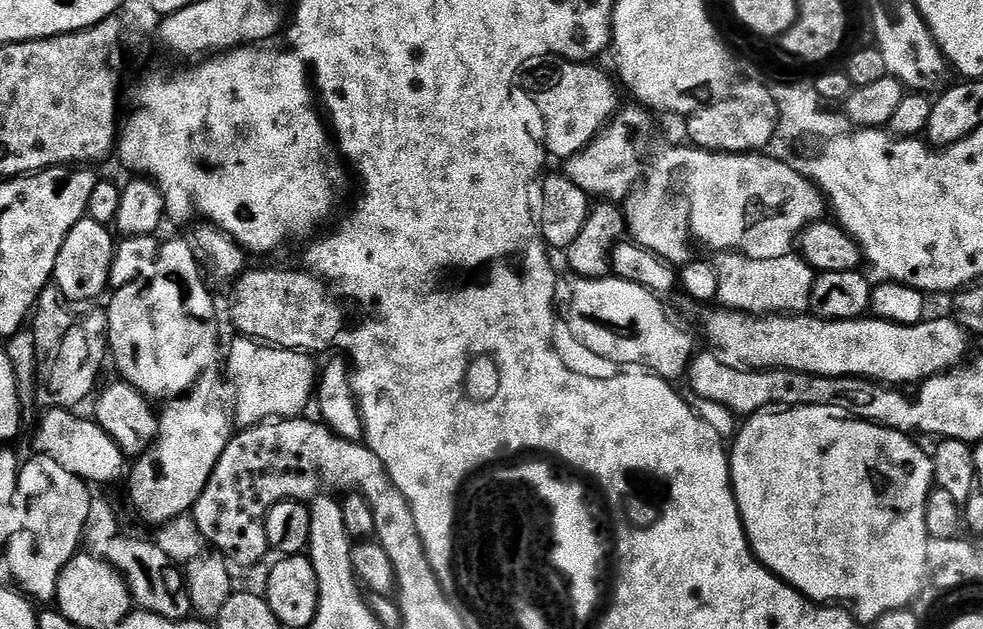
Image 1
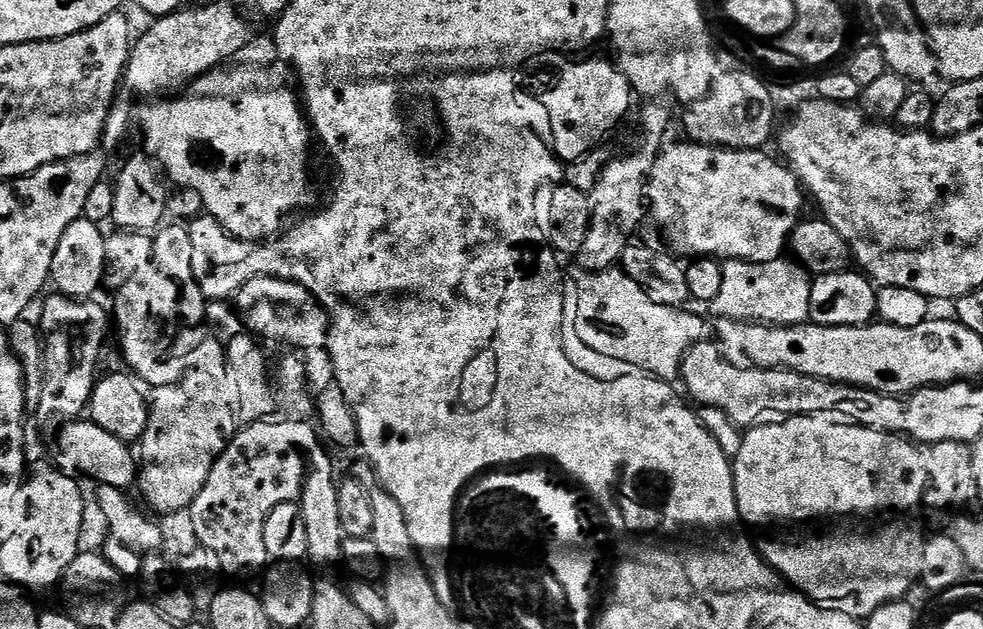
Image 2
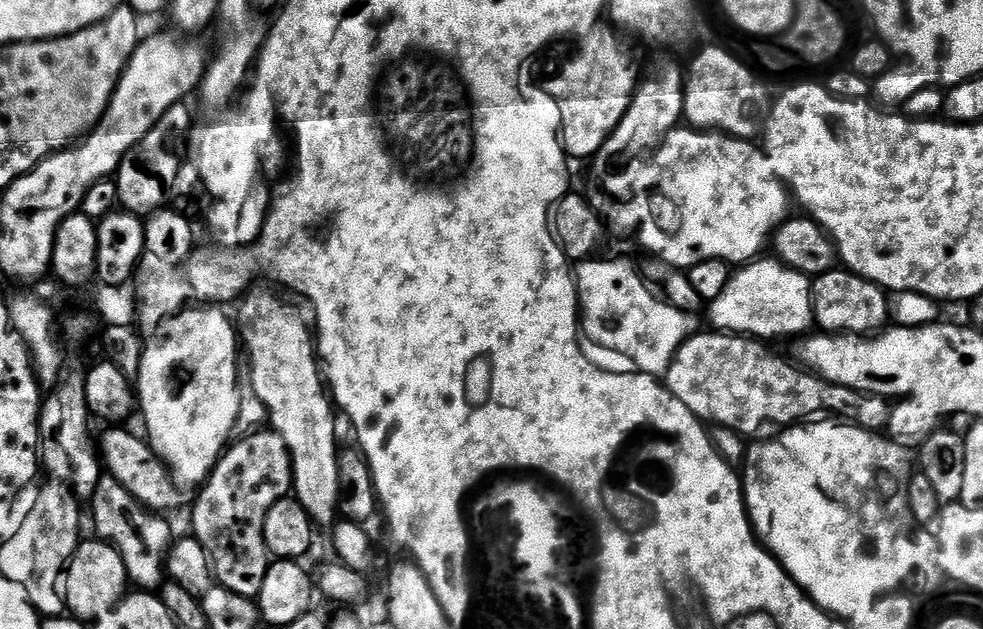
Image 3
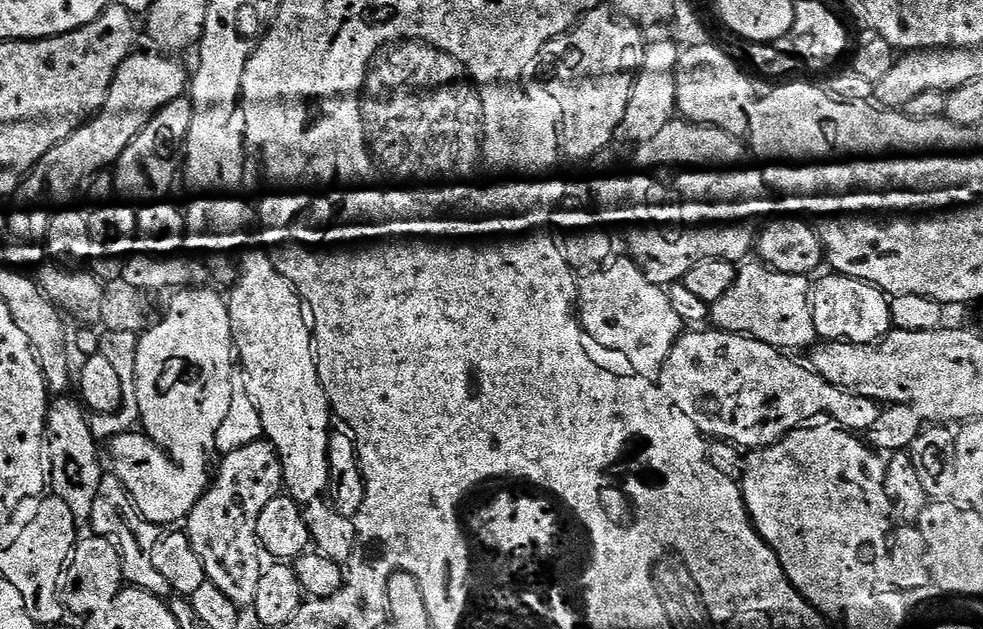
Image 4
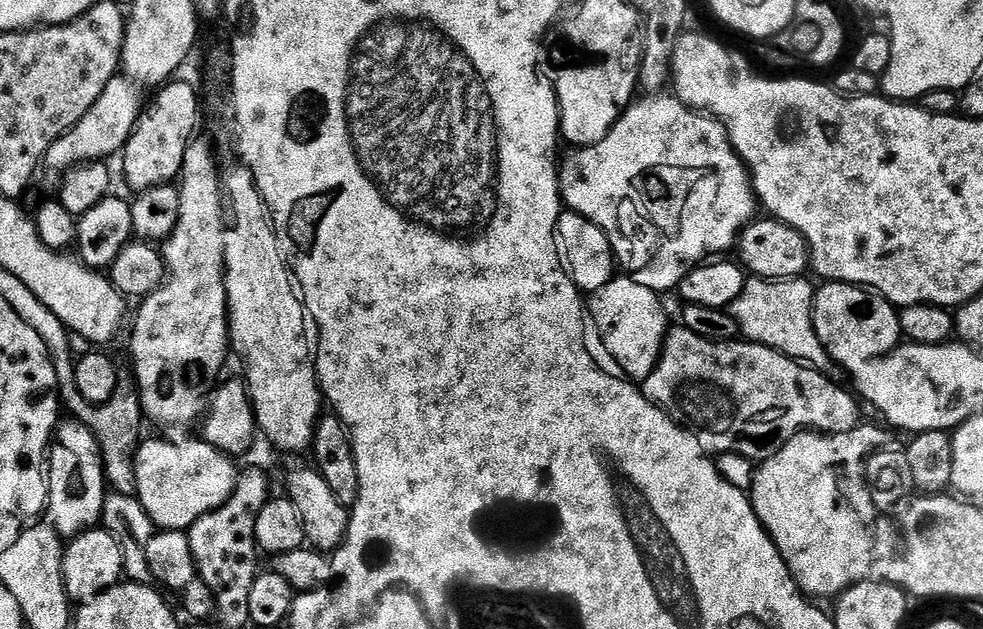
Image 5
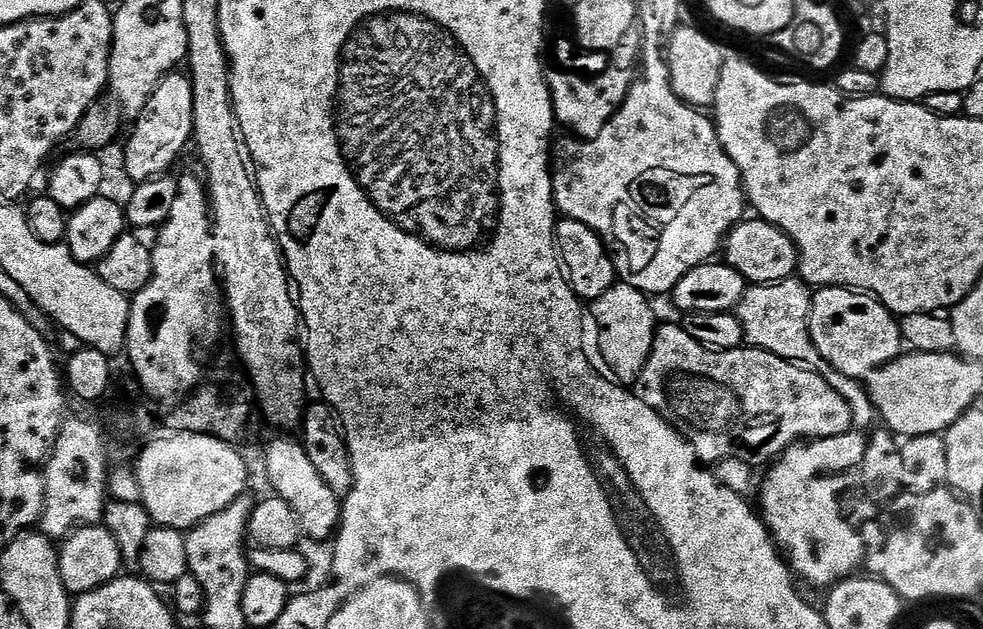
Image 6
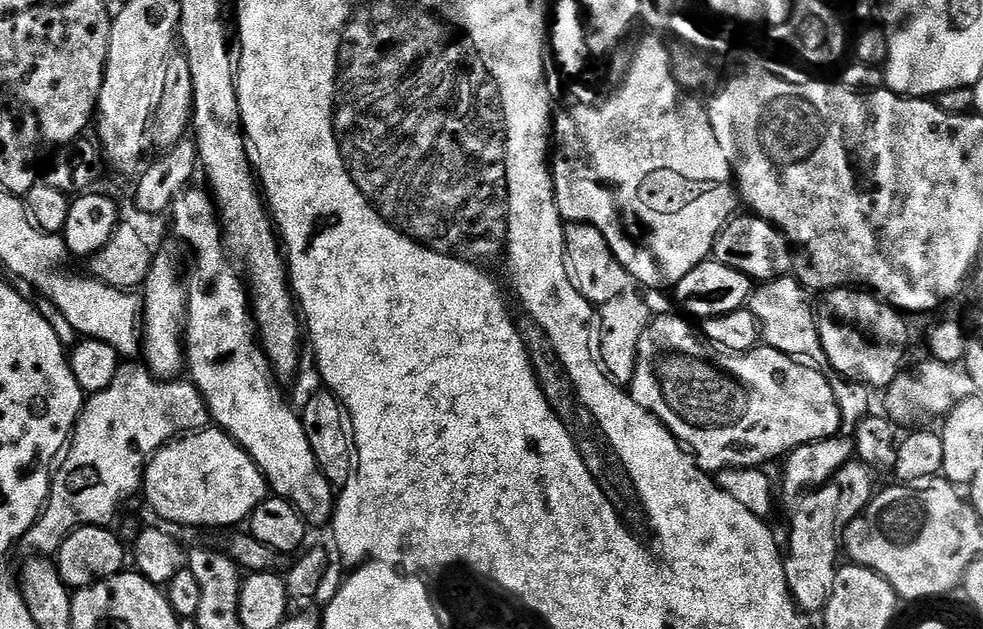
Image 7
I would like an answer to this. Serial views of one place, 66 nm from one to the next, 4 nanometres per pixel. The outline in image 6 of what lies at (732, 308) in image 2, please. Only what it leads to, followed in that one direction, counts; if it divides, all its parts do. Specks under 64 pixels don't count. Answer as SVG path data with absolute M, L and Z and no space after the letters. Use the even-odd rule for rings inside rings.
M799 278L779 280L773 284L753 284L745 287L744 297L736 305L734 313L741 320L744 337L751 347L773 352L783 360L792 360L815 370L822 379L830 382L830 386L834 386L834 390L838 390L838 394L842 394L842 398L846 398L846 404L850 406L853 429L871 429L877 423L878 413L872 405L872 399L868 397L867 387L857 377L842 374L835 366L826 363L814 346L808 329L812 293L813 289Z

